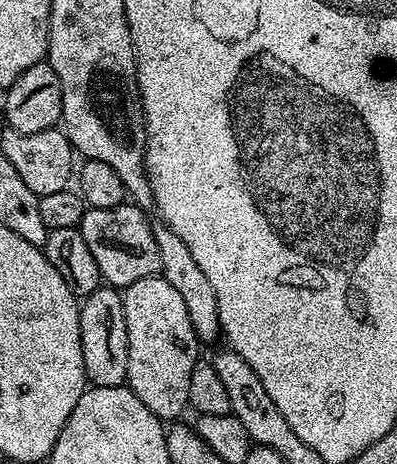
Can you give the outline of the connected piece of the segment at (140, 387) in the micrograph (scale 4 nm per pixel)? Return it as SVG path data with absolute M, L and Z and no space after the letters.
M161 276L137 280L137 284L129 284L122 291L125 308L125 328L129 344L129 368L126 385L160 420L175 418L189 406L189 376L193 376L193 368L200 361L201 343L193 332L193 324L189 324L189 312L185 312L185 303L180 294L173 289L173 284Z

